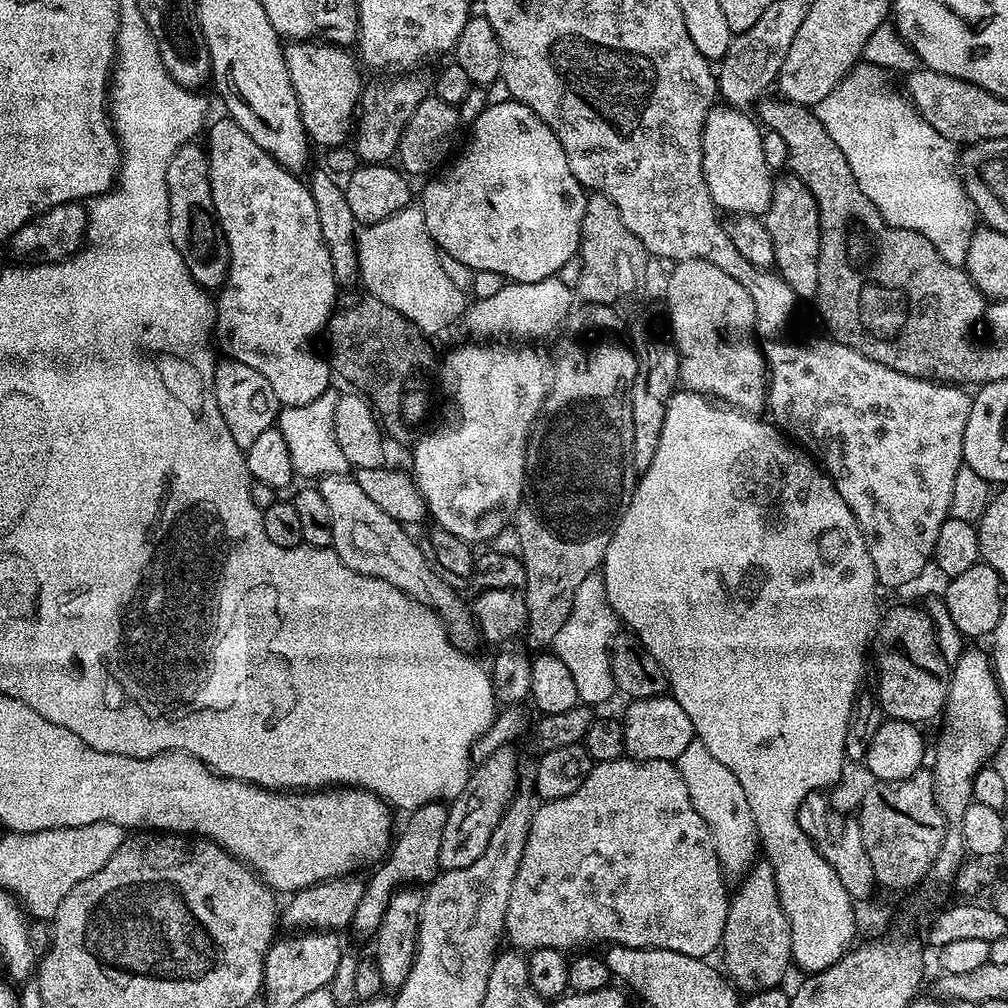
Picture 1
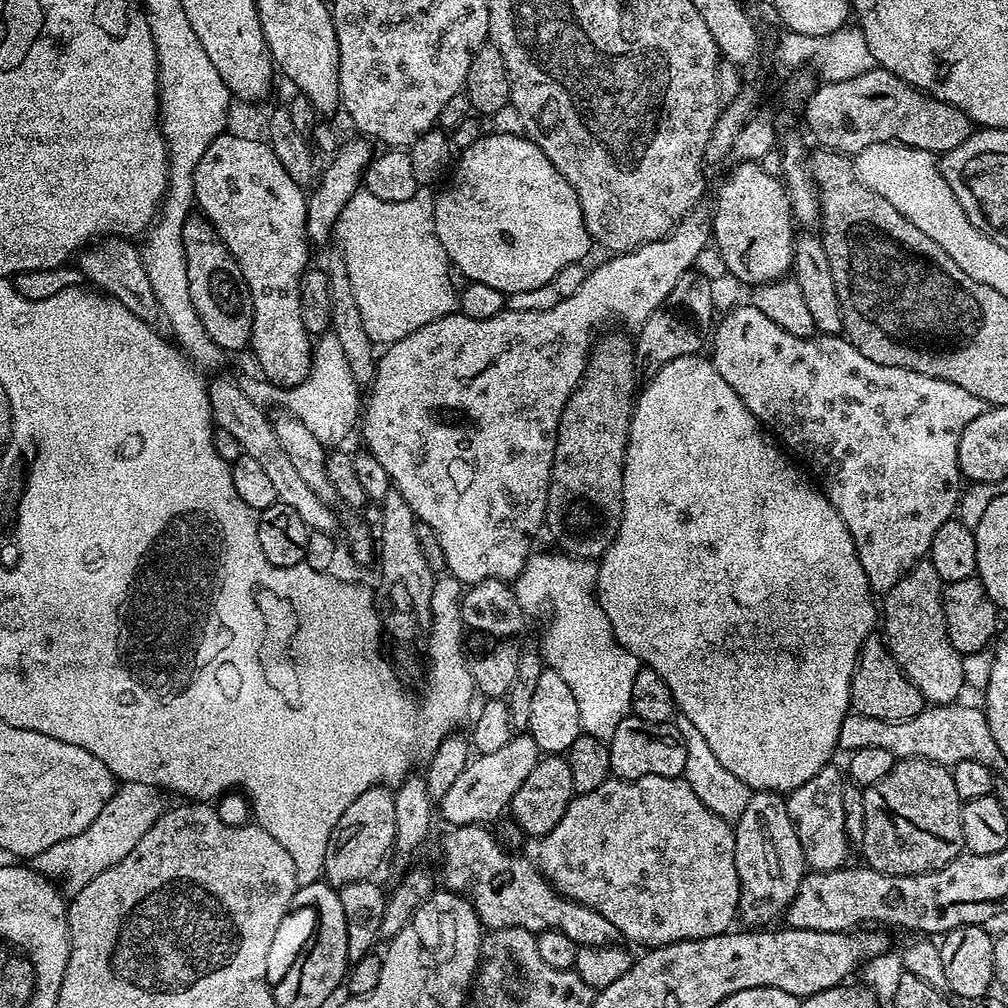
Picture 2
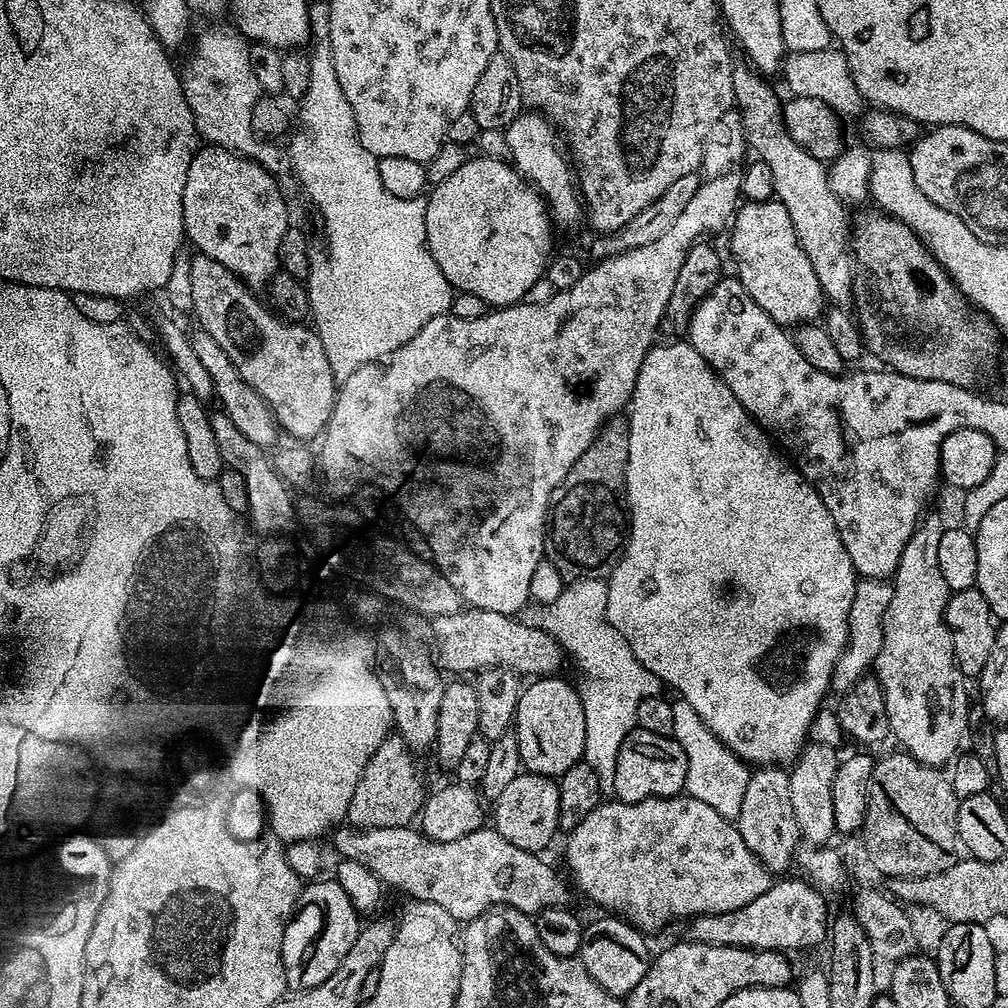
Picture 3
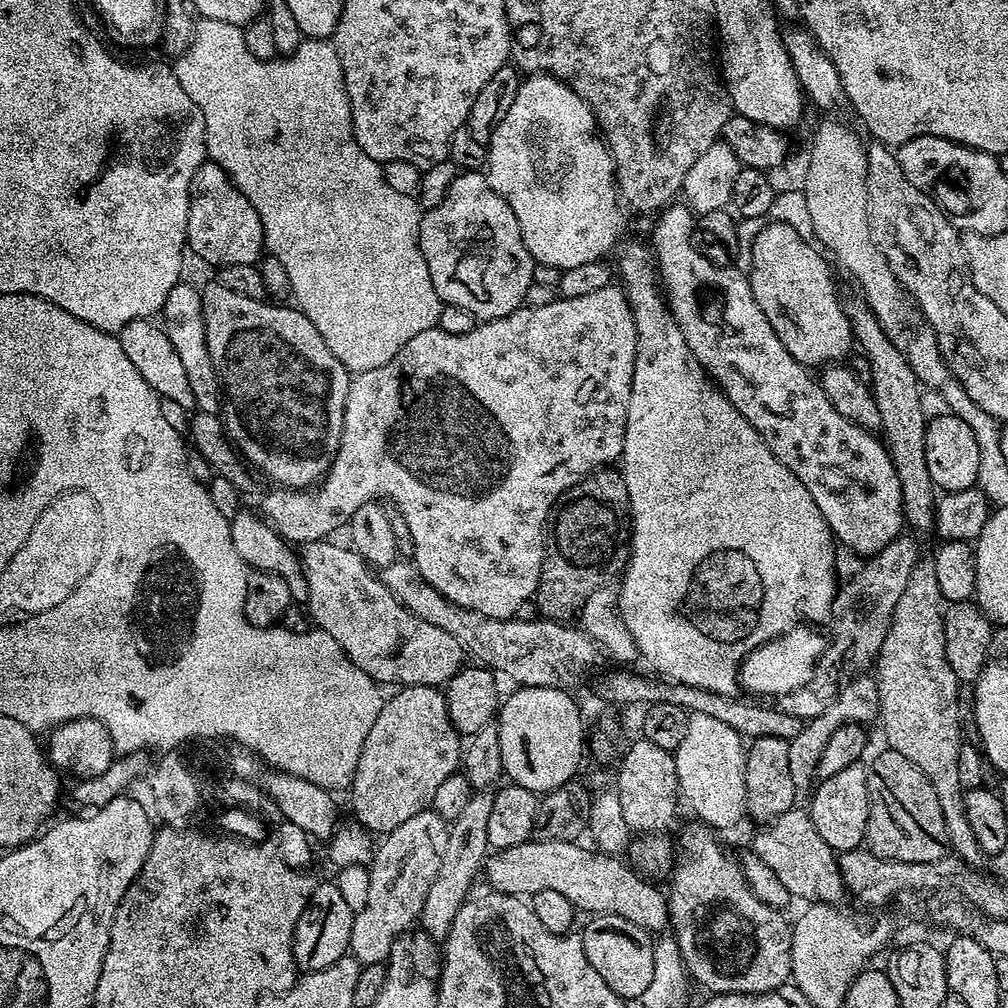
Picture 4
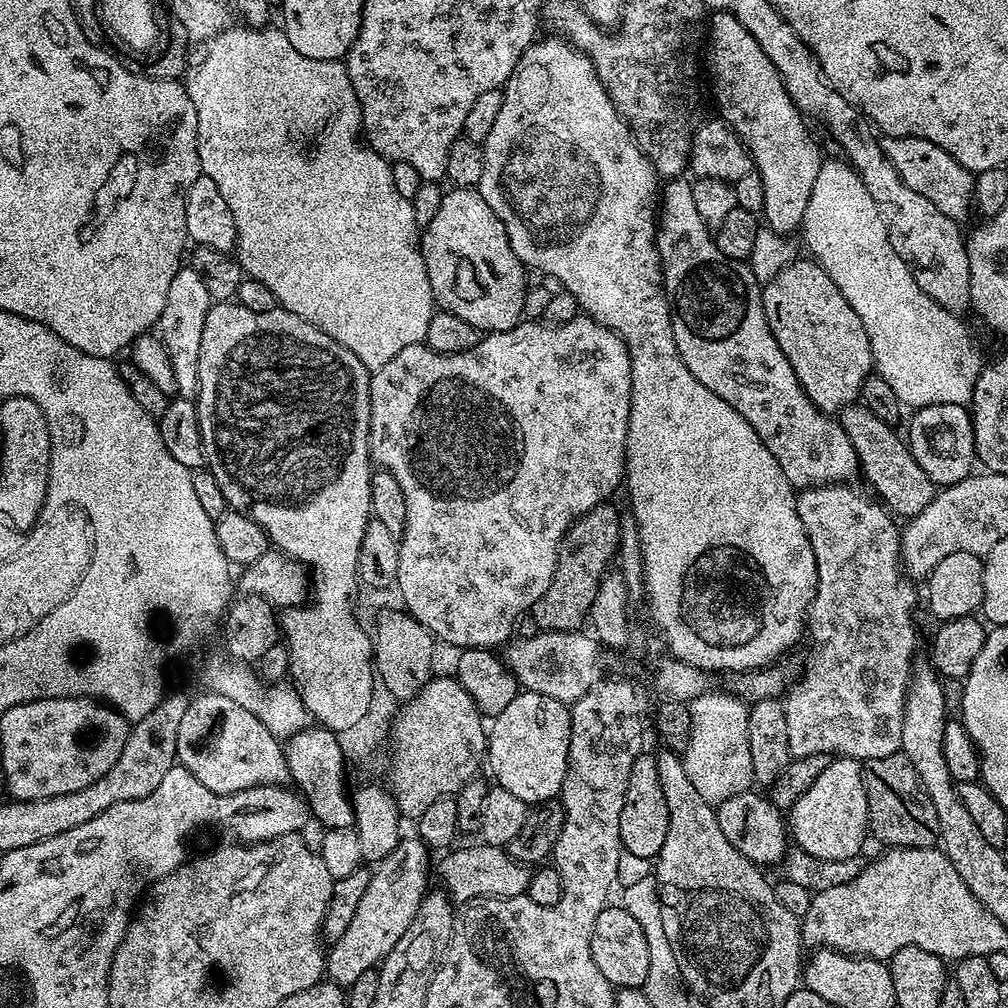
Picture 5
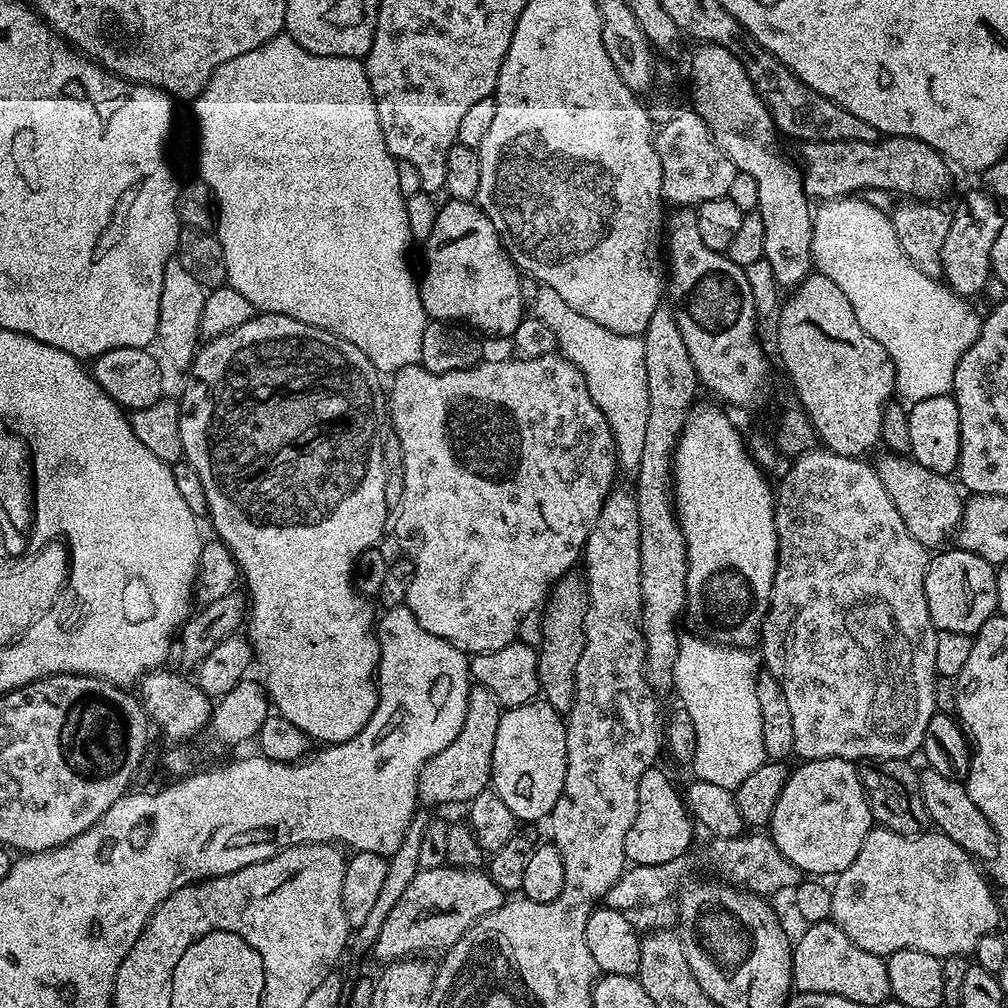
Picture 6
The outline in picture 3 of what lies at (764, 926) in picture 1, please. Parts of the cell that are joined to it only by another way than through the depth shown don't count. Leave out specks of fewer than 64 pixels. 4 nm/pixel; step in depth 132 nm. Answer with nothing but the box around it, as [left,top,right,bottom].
[734,766,801,874]

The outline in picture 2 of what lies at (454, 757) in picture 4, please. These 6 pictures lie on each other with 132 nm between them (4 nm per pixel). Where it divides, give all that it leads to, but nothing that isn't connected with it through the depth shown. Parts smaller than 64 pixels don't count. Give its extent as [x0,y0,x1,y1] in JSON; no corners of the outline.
[323,786,396,886]

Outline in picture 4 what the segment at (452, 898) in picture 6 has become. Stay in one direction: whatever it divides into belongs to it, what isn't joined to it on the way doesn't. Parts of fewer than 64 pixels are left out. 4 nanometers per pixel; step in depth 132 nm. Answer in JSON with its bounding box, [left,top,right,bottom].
[483,838,670,934]

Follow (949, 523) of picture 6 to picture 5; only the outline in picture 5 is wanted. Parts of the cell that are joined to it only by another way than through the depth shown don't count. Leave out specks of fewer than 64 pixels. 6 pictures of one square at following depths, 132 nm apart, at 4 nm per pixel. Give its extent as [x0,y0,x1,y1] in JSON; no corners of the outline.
[838,402,937,518]

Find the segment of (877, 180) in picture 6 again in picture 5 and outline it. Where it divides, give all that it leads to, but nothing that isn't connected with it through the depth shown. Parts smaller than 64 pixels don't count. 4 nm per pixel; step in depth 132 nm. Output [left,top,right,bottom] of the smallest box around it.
[882,136,973,221]

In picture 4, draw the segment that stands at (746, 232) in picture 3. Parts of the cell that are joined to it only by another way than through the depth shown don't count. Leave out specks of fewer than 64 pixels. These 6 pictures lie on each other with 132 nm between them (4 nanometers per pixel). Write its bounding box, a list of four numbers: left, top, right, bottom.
[746,222,854,366]

